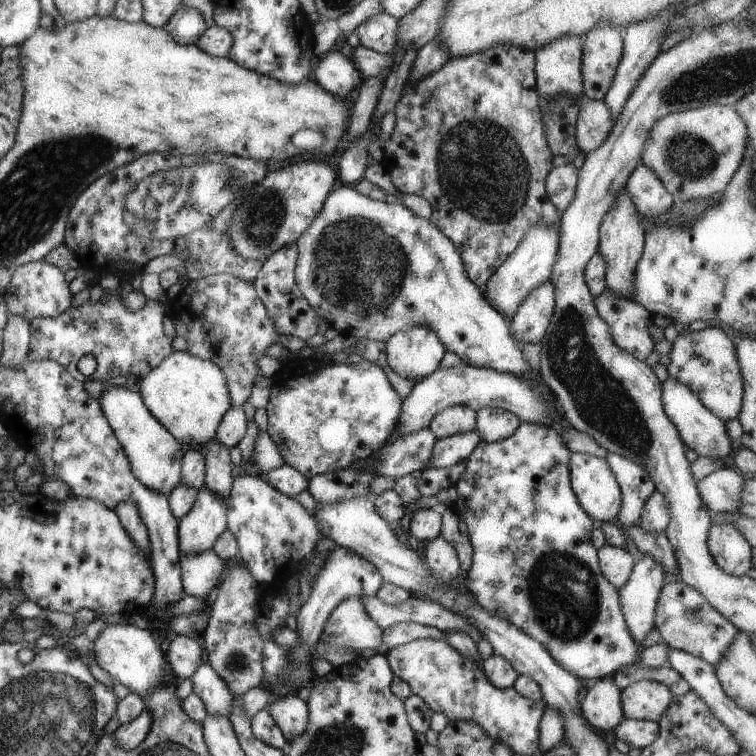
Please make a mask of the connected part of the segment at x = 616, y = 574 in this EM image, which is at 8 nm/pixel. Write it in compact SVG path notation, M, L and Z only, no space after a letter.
M605 543L596 550L598 565L603 578L613 588L621 588L627 582L634 561L627 550L615 548Z

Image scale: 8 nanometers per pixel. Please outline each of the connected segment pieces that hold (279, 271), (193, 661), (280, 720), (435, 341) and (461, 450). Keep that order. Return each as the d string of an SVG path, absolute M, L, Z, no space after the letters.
M296 242L277 248L273 254L269 254L269 258L266 258L265 262L262 262L261 270L255 275L252 285L257 298L263 302L263 306L267 310L267 316L273 323L273 328L275 328L277 334L295 336L295 338L305 341L311 338L313 334L323 335L329 326L315 314L295 284L294 268L297 255Z
M173 635L166 646L165 658L175 677L188 679L201 664L201 646L192 637Z
M289 694L268 703L264 709L273 717L288 745L293 738L303 734L308 720L307 703L297 695Z
M421 324L398 330L384 343L387 366L400 378L414 383L435 372L446 351L433 330Z
M476 430L460 432L453 436L435 439L429 458L429 468L447 468L468 457L469 452L477 446L480 436Z

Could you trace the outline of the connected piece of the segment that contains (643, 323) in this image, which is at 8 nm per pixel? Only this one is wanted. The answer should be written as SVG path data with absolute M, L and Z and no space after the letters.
M607 289L593 298L593 306L609 326L611 343L621 353L631 354L640 361L651 354L655 340L647 330L652 317L649 311L627 298L617 298Z

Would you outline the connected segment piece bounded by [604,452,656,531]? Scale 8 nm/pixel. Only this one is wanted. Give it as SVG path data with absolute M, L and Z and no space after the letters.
M607 452L604 459L621 491L621 505L615 520L624 531L638 523L645 500L656 488L645 468L611 452Z

